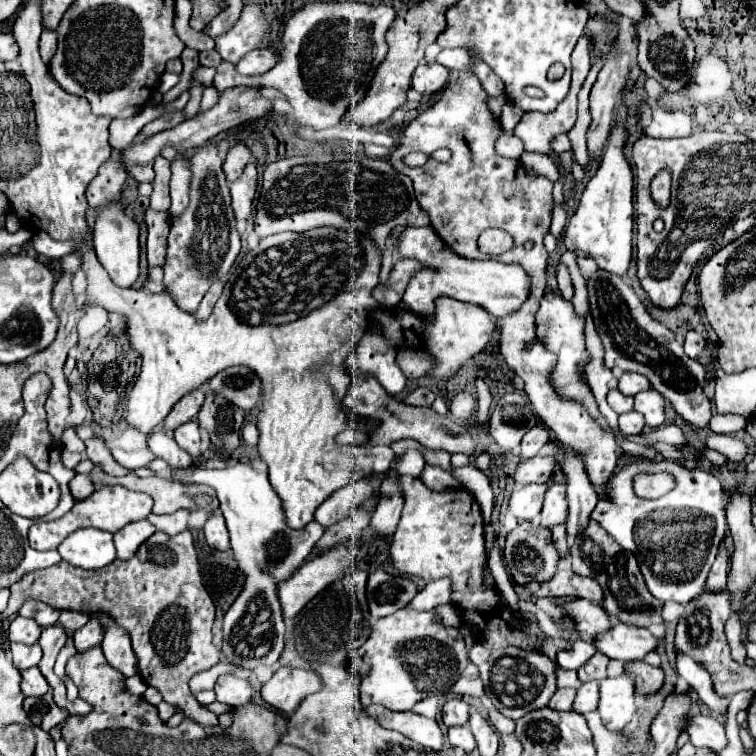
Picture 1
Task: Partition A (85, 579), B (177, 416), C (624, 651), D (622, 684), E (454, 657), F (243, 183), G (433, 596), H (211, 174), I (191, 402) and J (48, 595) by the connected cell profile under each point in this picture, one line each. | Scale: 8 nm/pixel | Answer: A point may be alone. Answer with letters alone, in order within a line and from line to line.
A J
B I
C
D
E
F
G
H

